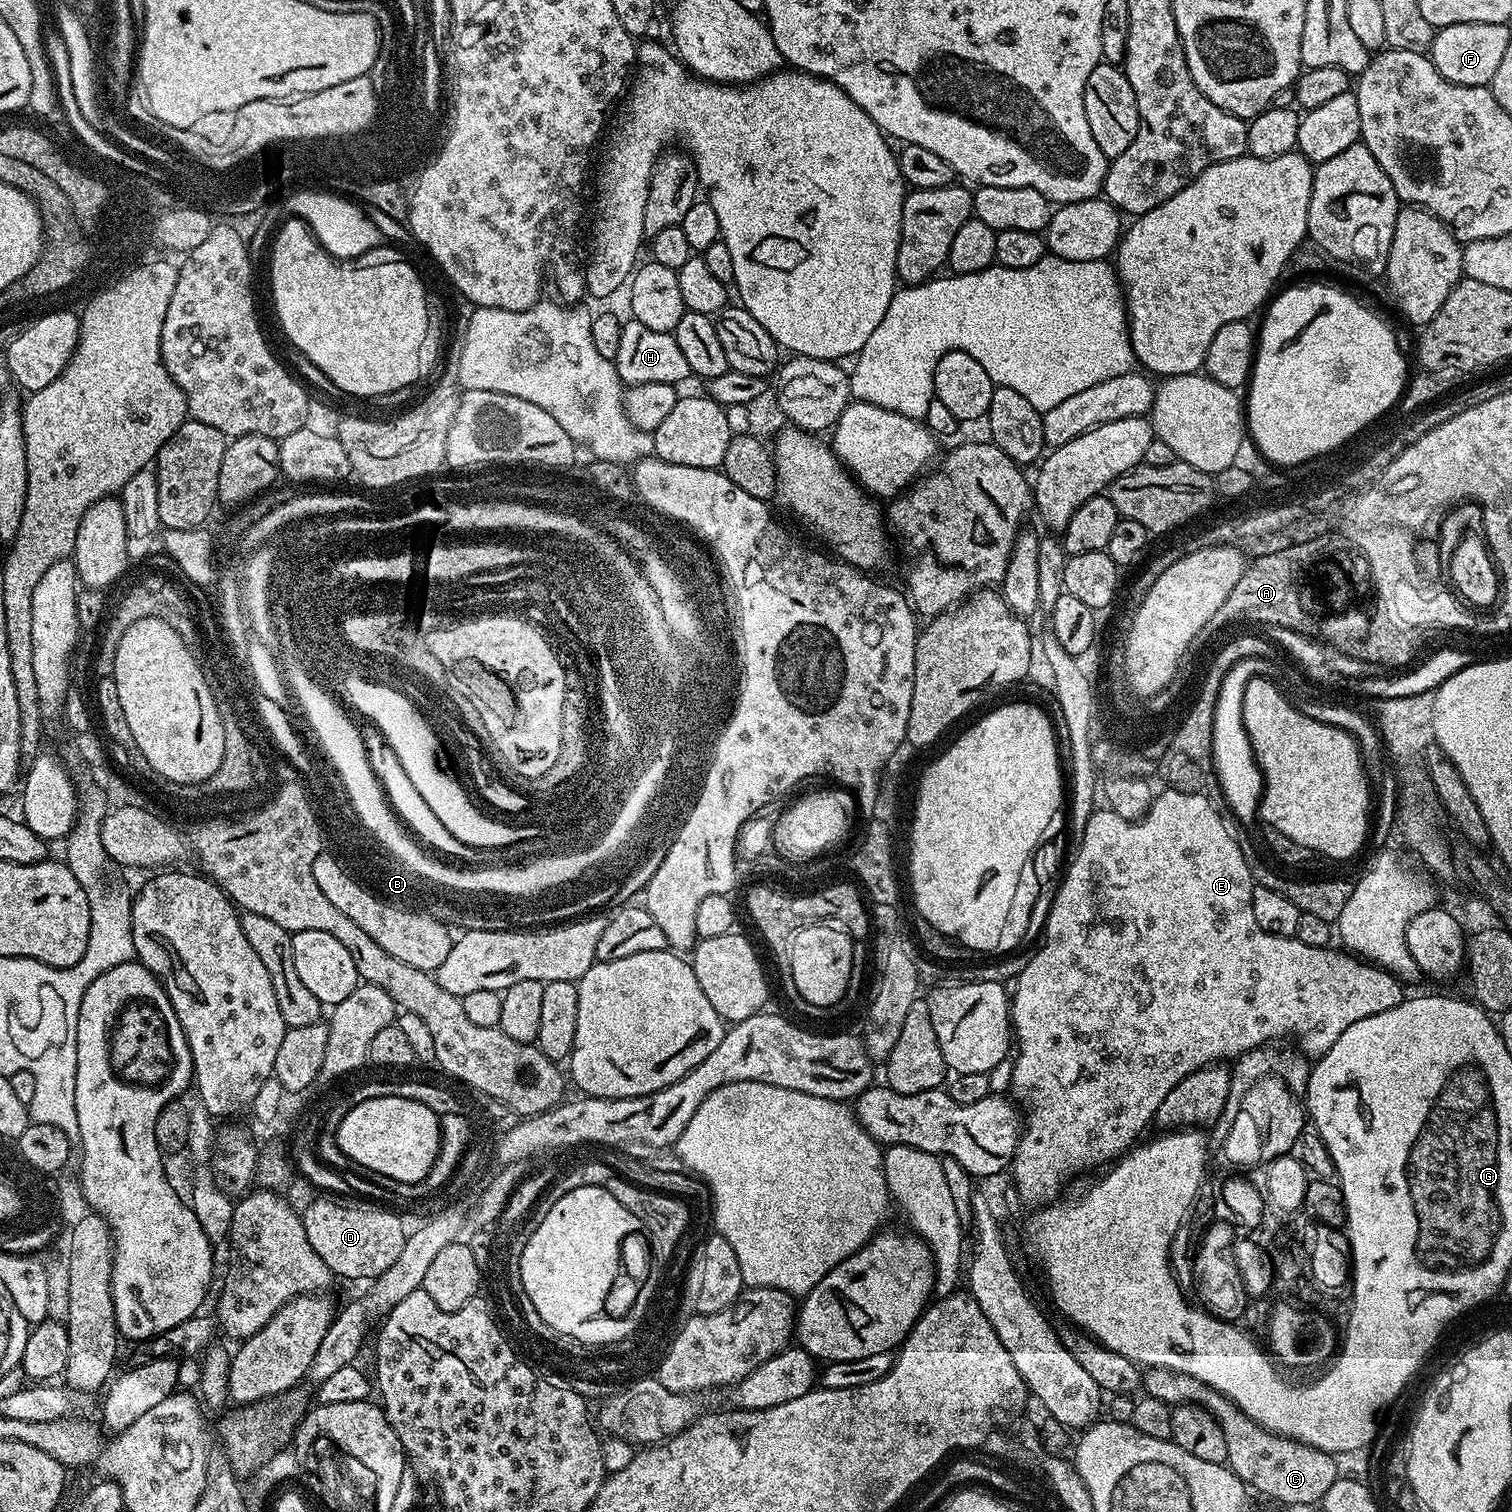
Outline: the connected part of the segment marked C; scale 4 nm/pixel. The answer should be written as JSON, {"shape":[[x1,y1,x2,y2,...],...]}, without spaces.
{"shape":[[1149,1368,1143,1373,1143,1391,1170,1406,1177,1404,1197,1404,1206,1409,1222,1426,1226,1437,1227,1467,1243,1483,1283,1504,1285,1507,1321,1503,1330,1486,1340,1478,1337,1460,1331,1453,1318,1450,1308,1444,1298,1443,1275,1432,1266,1431,1260,1424,1253,1422,1224,1392,1206,1386,1190,1374,1171,1372,1169,1368]]}

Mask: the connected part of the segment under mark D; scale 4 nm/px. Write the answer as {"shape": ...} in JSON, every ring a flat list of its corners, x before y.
{"shape":[[335,1199,316,1200,308,1209,303,1209,304,1225,306,1226,306,1238,310,1238,310,1246,314,1246,314,1251,318,1253,318,1258,322,1258,324,1265,330,1269,333,1277,344,1280,364,1280,371,1282,376,1277,381,1276,398,1259,398,1254,402,1254,402,1246,406,1239,406,1227,392,1212,387,1212,384,1206,374,1206,367,1208,364,1204,335,1204]]}

